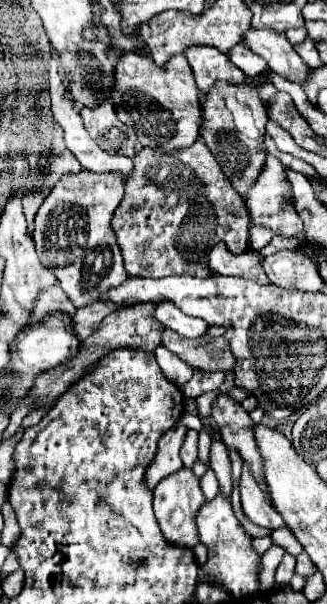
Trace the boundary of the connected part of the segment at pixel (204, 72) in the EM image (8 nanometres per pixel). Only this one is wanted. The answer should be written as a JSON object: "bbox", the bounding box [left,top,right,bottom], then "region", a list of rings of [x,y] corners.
{"bbox":[184,46,244,92],"region":[[[190,46],[184,54],[190,62],[200,92],[208,92],[208,84],[212,84],[212,80],[244,80],[244,72],[236,68],[218,48]]]}

